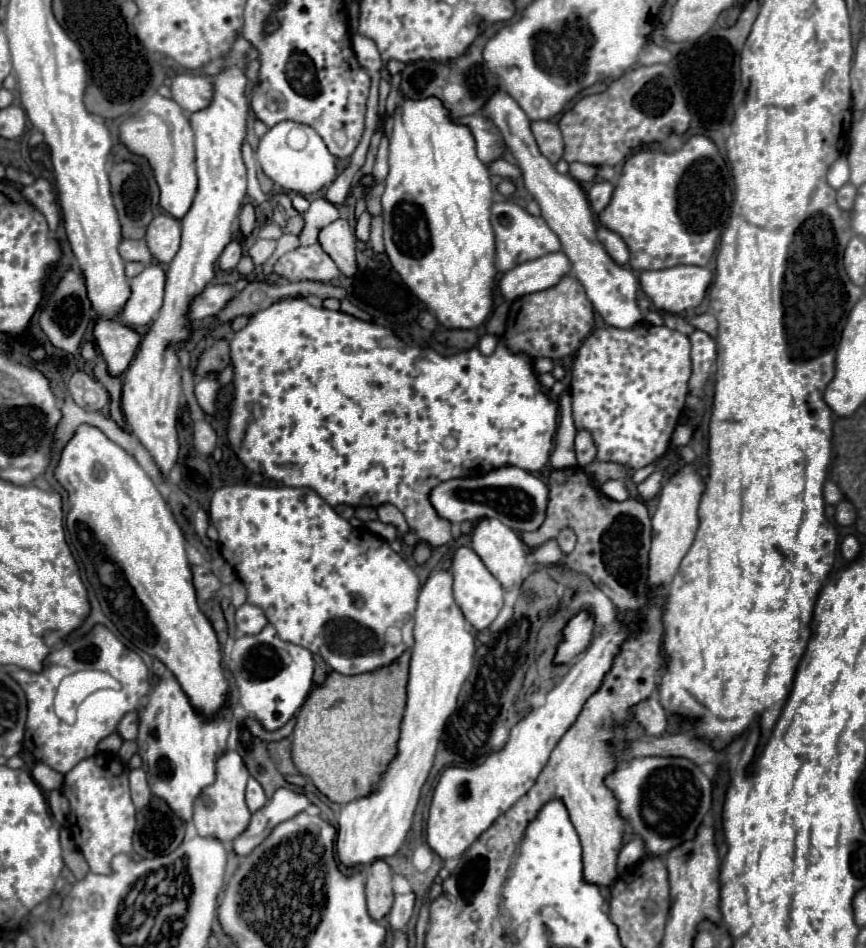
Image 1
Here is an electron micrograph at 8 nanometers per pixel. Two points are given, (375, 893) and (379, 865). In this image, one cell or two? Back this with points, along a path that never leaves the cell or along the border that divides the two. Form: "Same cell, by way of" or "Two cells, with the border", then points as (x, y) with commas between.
Same cell, by way of (375, 879)

